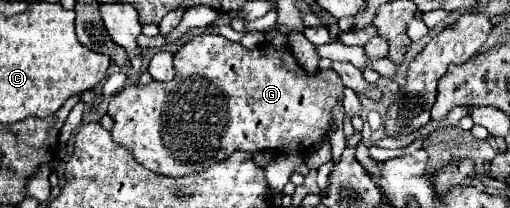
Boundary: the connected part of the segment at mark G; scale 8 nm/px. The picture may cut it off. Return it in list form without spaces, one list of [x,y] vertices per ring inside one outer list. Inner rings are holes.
[[[201,33],[201,35],[195,35],[193,39],[189,39],[187,43],[183,43],[177,53],[175,53],[175,77],[167,83],[157,83],[157,81],[151,81],[149,85],[145,87],[137,87],[137,85],[129,85],[125,87],[123,91],[119,91],[117,95],[113,95],[111,103],[109,103],[109,115],[111,119],[115,121],[113,129],[111,129],[111,135],[115,139],[115,143],[119,143],[121,147],[125,147],[127,151],[131,151],[131,155],[147,169],[159,173],[159,175],[169,175],[169,177],[183,177],[183,175],[189,175],[189,173],[199,173],[199,171],[205,171],[211,163],[217,163],[217,161],[223,161],[227,159],[233,151],[247,151],[247,153],[255,153],[255,151],[275,151],[279,155],[285,155],[289,151],[307,151],[311,149],[317,141],[321,141],[323,137],[327,137],[327,131],[331,129],[331,115],[333,115],[333,109],[337,103],[343,101],[343,89],[345,85],[341,83],[339,75],[335,75],[335,71],[331,69],[319,69],[315,75],[309,75],[299,63],[297,59],[293,57],[291,49],[289,47],[271,47],[271,43],[263,43],[259,45],[257,49],[245,49],[241,43],[237,41],[229,41],[221,35],[215,35],[215,33]]]

